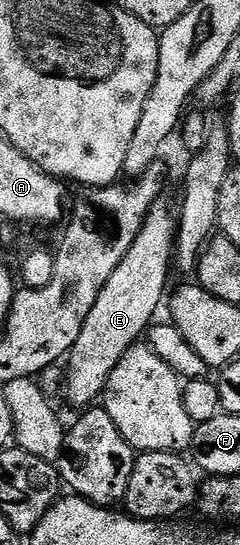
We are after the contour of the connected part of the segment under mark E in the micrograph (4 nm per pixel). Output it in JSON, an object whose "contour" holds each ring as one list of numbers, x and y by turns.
{"contour":[[158,203,151,207,151,211,147,215,147,219,143,223,141,228,141,234,135,239,135,243,131,243,131,251,127,251,127,255,123,255,123,263,119,263,119,267,115,267,115,271,111,271,111,279,107,279,107,283,103,283,103,291,99,291,99,299,95,299,95,307,91,307,91,311,87,315,87,319,83,323,83,327,79,331,79,339,75,339,72,349,67,354,67,362,69,361,69,370,65,373,65,397,73,405,81,405,80,407,89,407,94,404,93,401,104,394,108,384,111,371,115,371,115,367,119,363,119,359,123,359,123,355,127,352,131,346,138,344,146,336,147,330,150,325,154,324,155,318,153,317,157,313,157,308,162,308,163,302,167,297,167,289,165,293,165,284,169,281,169,265,171,264,175,255,174,247,177,235,177,219,174,210,164,209,164,204]]}

